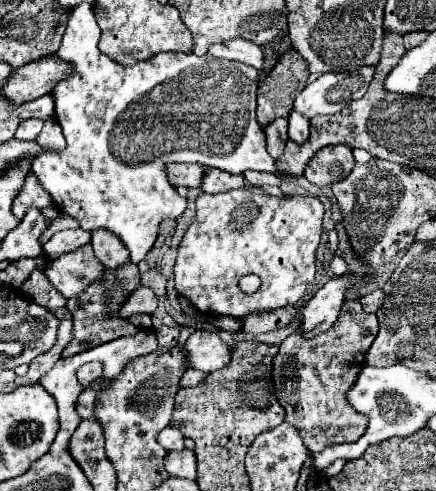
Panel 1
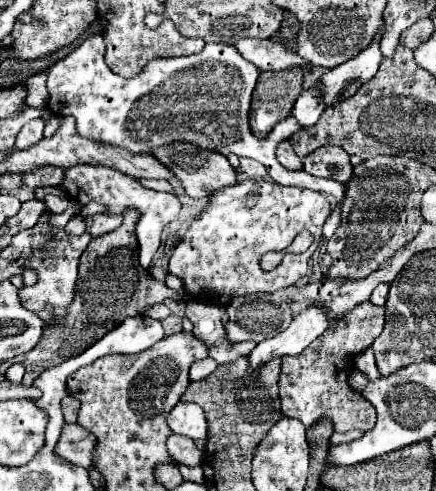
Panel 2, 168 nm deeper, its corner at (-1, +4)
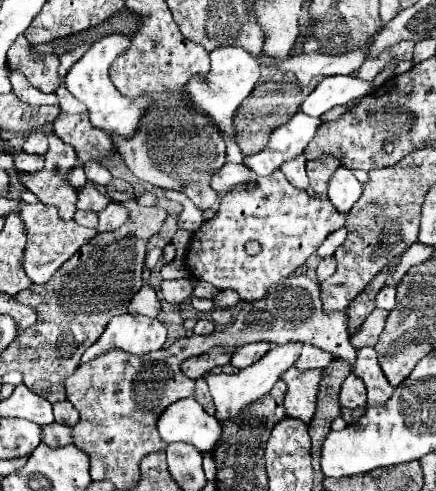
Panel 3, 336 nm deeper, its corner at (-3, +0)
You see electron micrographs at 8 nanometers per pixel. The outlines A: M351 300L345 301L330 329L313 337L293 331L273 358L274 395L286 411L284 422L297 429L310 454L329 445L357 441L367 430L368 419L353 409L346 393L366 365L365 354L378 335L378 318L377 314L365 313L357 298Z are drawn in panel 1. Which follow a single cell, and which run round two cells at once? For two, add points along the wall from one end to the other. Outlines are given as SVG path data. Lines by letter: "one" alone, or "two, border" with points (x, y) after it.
A: one

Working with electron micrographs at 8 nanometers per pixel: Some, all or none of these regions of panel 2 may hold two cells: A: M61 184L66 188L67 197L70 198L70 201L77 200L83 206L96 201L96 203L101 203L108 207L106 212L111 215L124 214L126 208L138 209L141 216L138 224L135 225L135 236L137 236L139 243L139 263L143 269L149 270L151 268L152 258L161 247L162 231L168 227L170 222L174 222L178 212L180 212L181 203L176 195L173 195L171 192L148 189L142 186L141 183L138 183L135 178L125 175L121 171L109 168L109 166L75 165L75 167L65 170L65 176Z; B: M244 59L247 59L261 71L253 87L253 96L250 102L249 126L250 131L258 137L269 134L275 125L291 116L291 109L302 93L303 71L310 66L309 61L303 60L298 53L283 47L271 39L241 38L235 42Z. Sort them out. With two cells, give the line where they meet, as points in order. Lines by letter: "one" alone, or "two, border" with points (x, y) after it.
A: one
B: two, border (303, 69), (301, 67), (292, 67), (282, 70), (263, 70), (261, 72)

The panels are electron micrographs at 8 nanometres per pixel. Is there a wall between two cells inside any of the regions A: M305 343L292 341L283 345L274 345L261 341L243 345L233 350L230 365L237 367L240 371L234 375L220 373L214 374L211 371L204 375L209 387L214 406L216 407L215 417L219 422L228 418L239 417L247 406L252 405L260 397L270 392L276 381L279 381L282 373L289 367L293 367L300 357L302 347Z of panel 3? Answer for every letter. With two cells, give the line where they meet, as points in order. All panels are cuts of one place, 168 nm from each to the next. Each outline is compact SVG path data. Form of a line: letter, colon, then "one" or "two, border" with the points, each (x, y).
A: two, border (271, 344), (269, 349), (260, 358), (240, 370)

